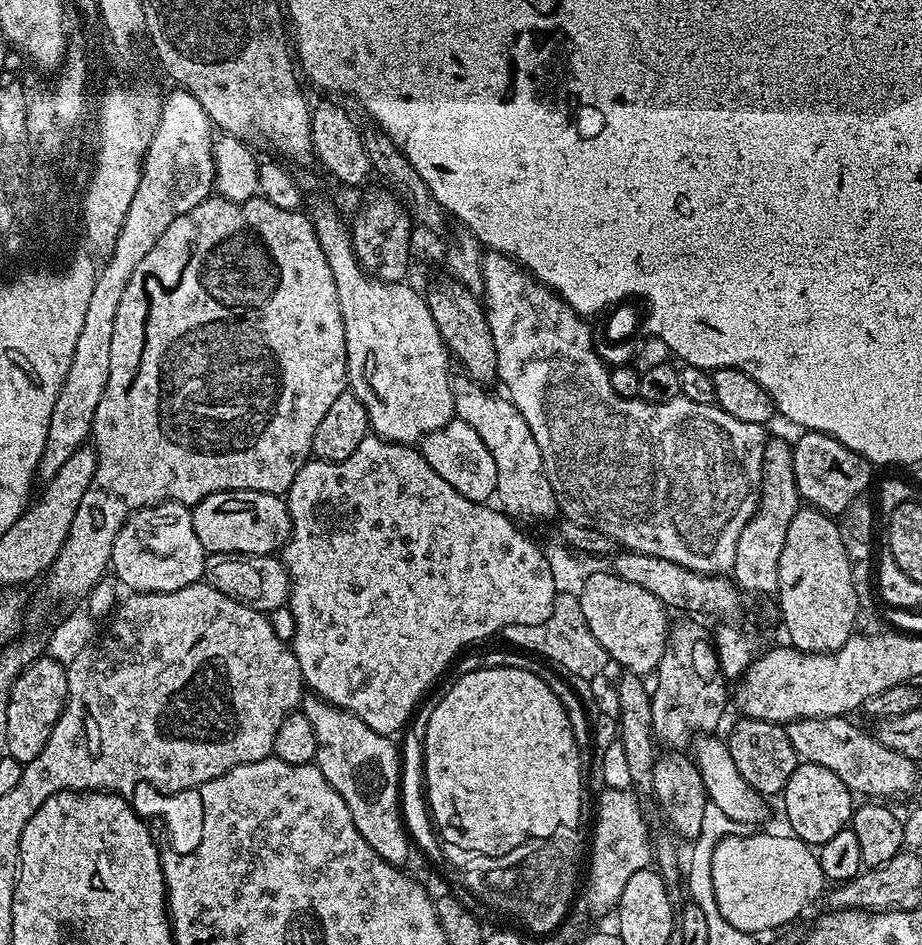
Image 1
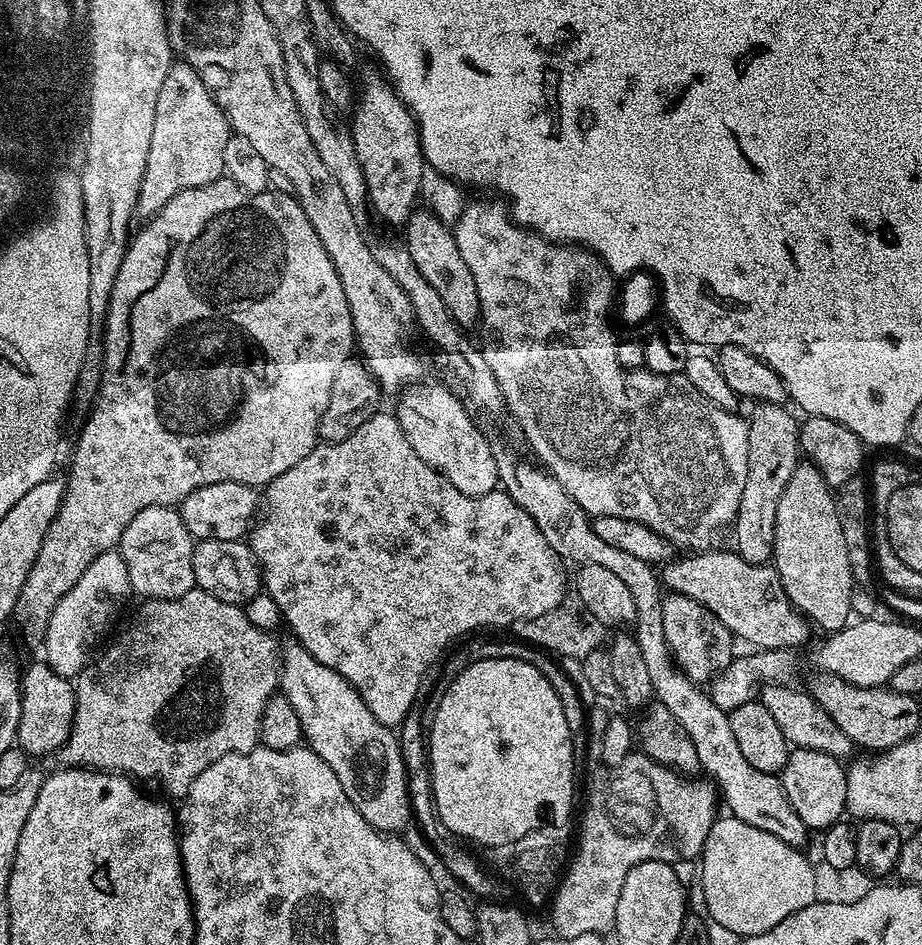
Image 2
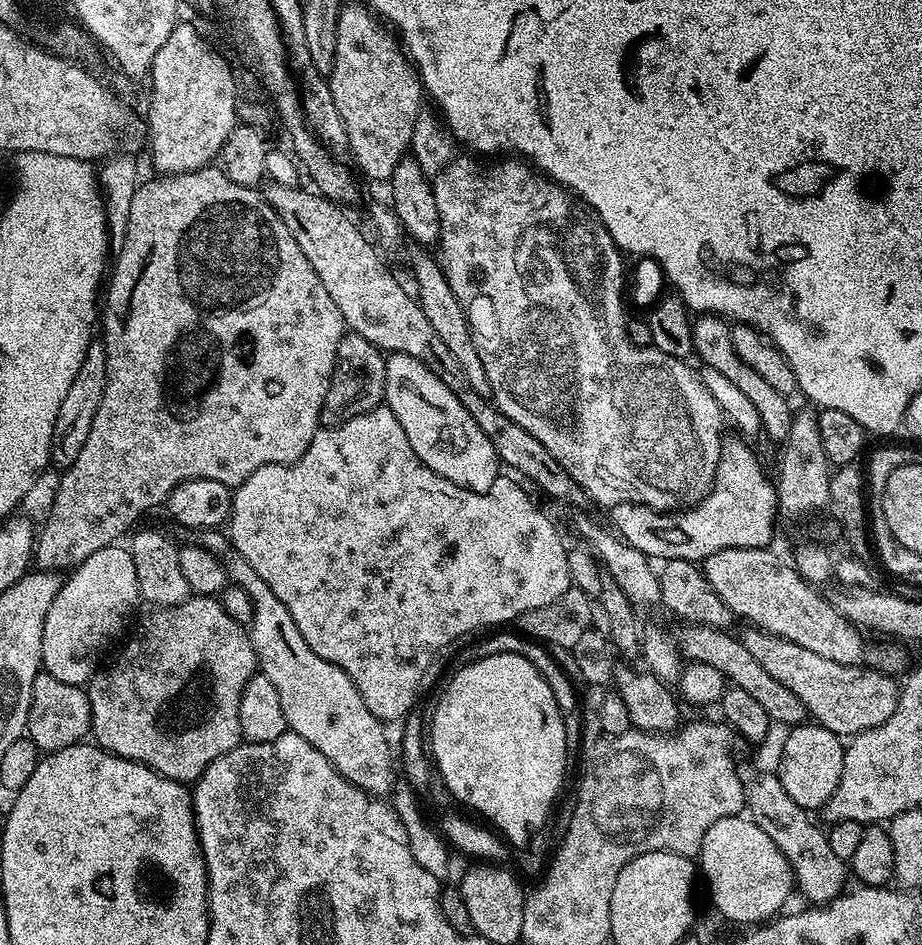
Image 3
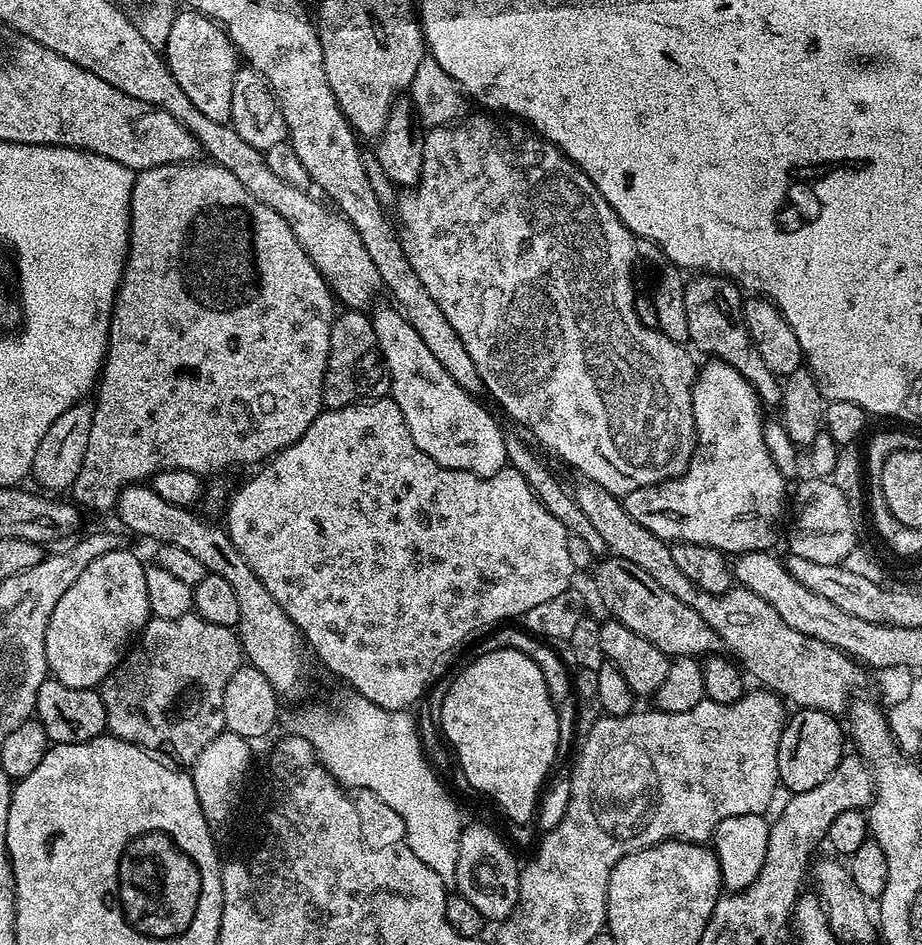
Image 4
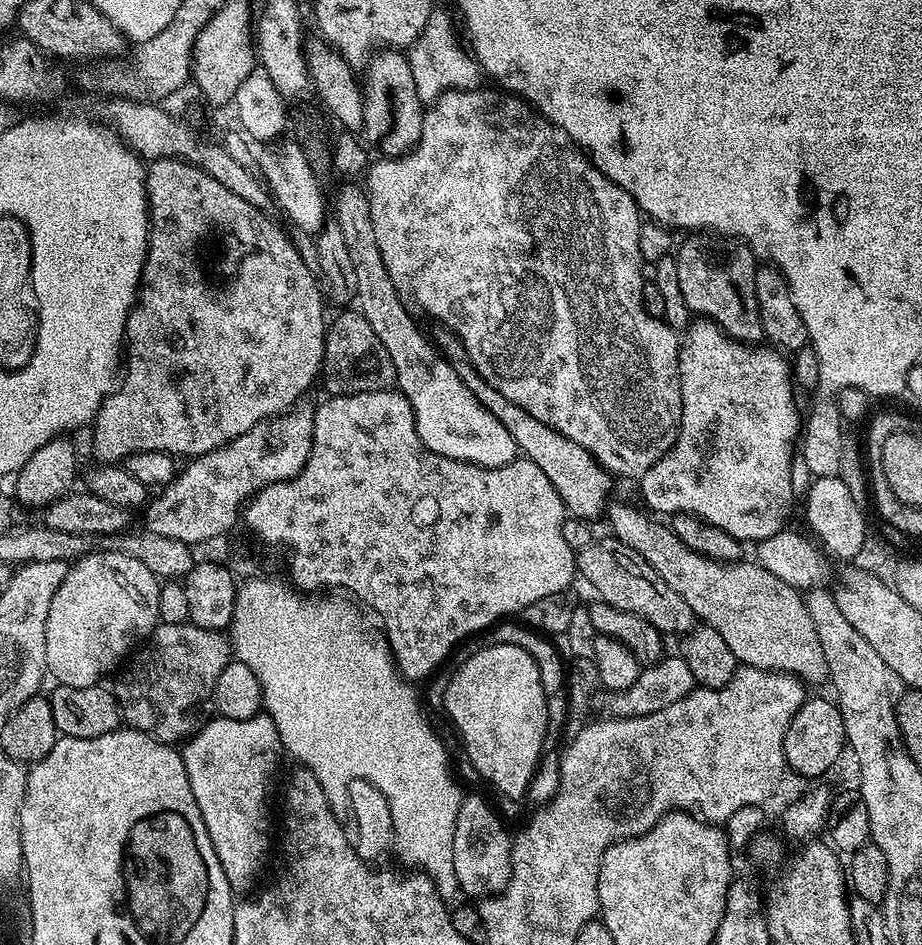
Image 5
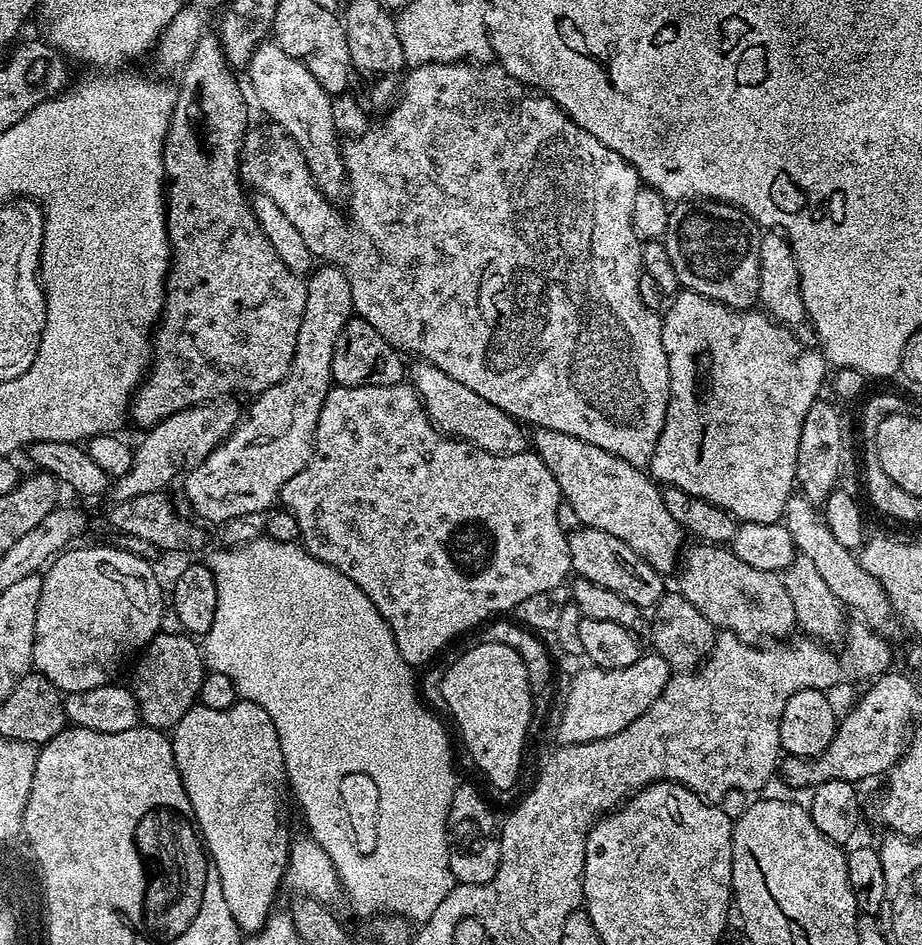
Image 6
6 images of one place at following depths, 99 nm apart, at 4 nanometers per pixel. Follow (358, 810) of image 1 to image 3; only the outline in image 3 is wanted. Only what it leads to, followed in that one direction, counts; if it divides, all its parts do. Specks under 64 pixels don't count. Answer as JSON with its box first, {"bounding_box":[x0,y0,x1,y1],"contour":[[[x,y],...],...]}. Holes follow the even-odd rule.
{"bounding_box":[198,531,396,796],"contour":[[[201,531],[198,542],[224,563],[229,581],[246,590],[246,594],[250,594],[250,602],[254,602],[254,618],[250,625],[250,635],[256,663],[259,671],[278,690],[287,731],[306,738],[306,742],[310,742],[310,746],[314,746],[318,754],[326,757],[350,784],[356,785],[367,795],[374,796],[374,794],[384,794],[388,791],[391,793],[396,782],[394,782],[392,750],[384,732],[385,725],[366,706],[352,679],[338,666],[334,666],[334,662],[326,662],[326,658],[318,658],[318,654],[314,654],[314,650],[306,646],[306,638],[302,638],[298,626],[294,626],[294,618],[290,618],[290,610],[286,610],[286,606],[282,606],[282,601],[278,599],[278,594],[274,594],[274,590],[270,590],[270,586],[266,586],[266,582],[258,578],[258,570],[254,570],[254,566],[250,566],[250,562],[246,562],[246,558],[242,558],[242,554],[236,552],[231,539],[223,531]]]}

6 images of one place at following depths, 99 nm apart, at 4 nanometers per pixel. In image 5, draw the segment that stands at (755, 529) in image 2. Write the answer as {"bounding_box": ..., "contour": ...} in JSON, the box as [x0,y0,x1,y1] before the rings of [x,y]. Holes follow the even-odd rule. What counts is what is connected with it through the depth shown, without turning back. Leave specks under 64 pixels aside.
{"bounding_box":[674,234,762,341],"contour":[[[704,234],[689,236],[692,236],[689,240],[684,240],[681,244],[679,241],[674,252],[678,282],[689,313],[714,321],[732,340],[759,341],[762,333],[755,302],[755,274],[758,264],[752,249],[743,242],[725,242],[720,238],[707,240],[704,237],[707,235]]]}

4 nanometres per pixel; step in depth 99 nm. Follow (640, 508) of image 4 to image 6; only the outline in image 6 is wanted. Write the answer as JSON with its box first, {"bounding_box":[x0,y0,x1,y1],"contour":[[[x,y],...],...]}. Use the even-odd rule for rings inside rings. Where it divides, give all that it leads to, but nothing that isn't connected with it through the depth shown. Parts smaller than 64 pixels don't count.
{"bounding_box":[650,290,826,524],"contour":[[[680,290],[671,297],[670,303],[663,309],[662,346],[666,346],[666,358],[670,366],[670,398],[666,410],[666,422],[662,426],[662,434],[658,438],[658,446],[650,461],[650,475],[661,485],[677,488],[686,494],[696,496],[699,500],[707,500],[724,508],[740,522],[762,522],[775,524],[783,517],[786,502],[793,499],[796,483],[796,459],[798,458],[798,442],[802,434],[802,422],[806,422],[806,410],[821,395],[820,387],[825,387],[824,368],[826,361],[815,347],[803,348],[796,332],[776,320],[764,310],[737,310],[725,304],[714,302],[702,294],[694,294]]]}

